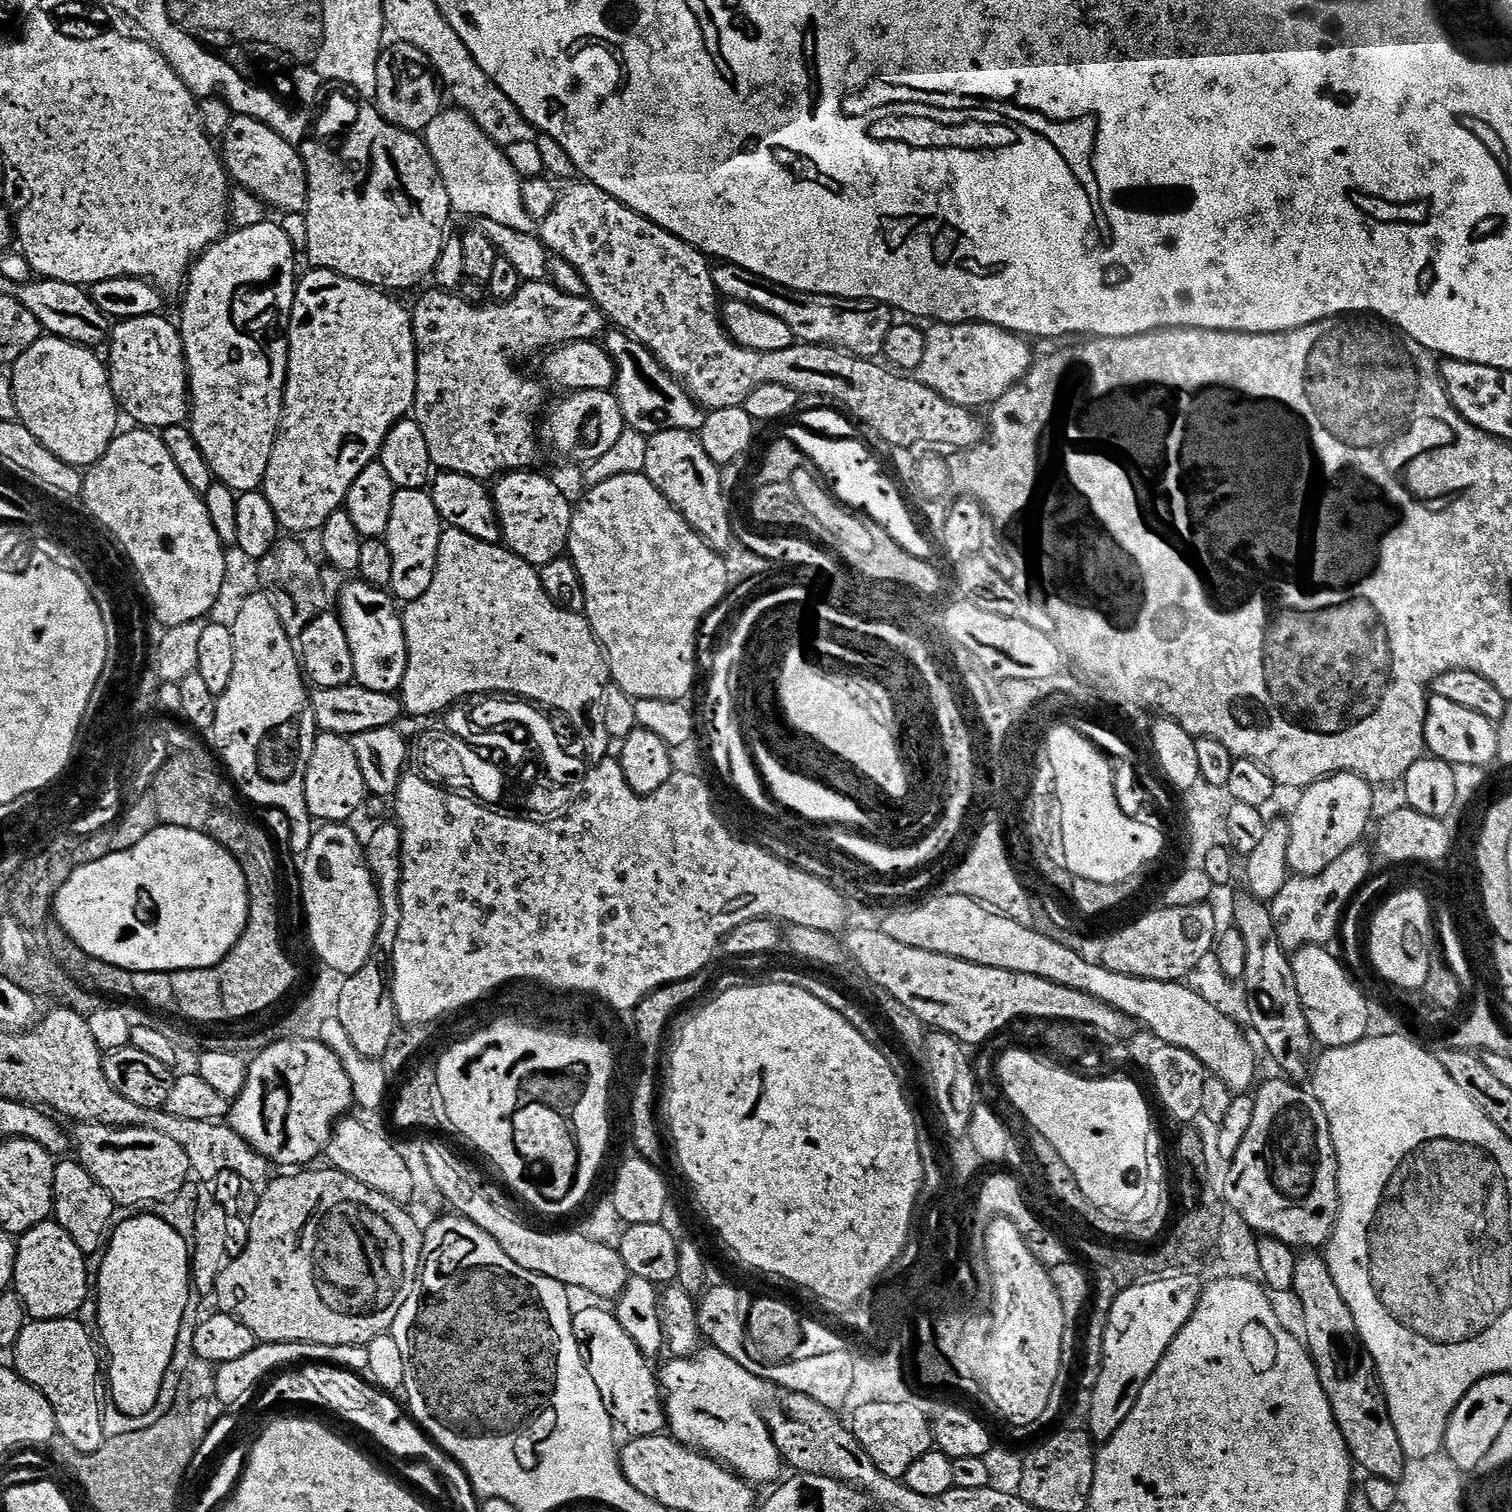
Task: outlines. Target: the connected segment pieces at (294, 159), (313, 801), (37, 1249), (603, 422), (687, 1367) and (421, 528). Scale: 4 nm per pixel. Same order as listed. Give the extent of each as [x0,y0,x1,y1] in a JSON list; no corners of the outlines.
[[222,115,308,213],[306,731,364,824],[12,1222,88,1320],[542,391,626,466],[658,1346,782,1485],[386,488,442,602]]

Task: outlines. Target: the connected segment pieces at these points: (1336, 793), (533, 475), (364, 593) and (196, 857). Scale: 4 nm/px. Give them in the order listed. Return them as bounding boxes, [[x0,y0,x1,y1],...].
[[1288,772,1373,876],[494,470,574,566],[338,578,408,693],[55,826,248,974]]

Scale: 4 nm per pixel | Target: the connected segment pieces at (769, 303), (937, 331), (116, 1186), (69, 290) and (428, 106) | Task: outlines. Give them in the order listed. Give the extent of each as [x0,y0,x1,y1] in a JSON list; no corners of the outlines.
[[712,263,894,358],[914,322,1034,410],[74,1122,193,1208],[16,278,110,349],[374,42,442,134]]

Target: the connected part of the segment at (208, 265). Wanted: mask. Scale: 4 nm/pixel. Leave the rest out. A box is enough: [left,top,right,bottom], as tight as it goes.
[178,222,298,494]

